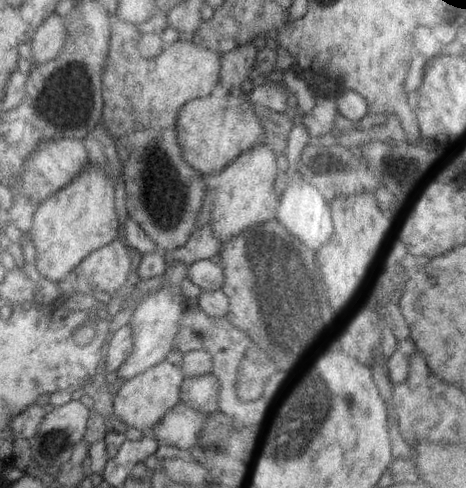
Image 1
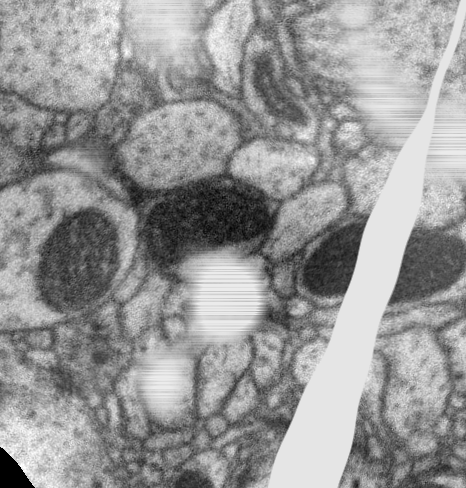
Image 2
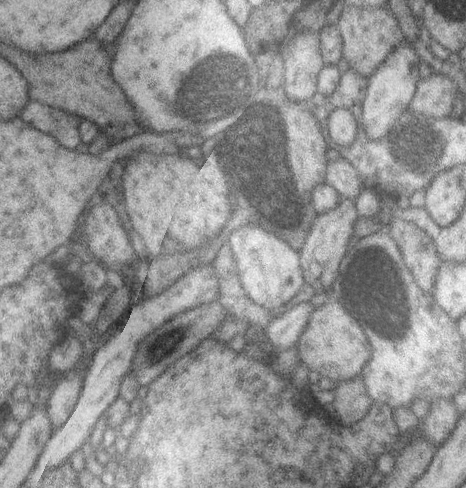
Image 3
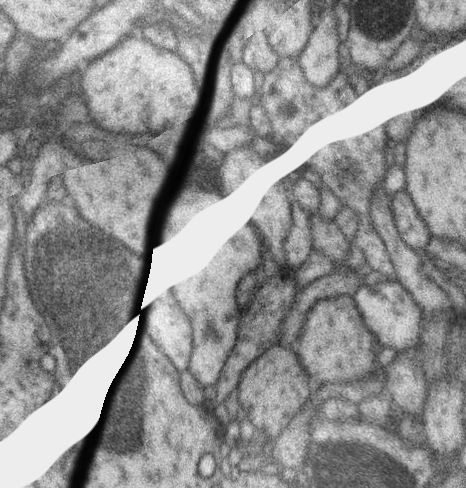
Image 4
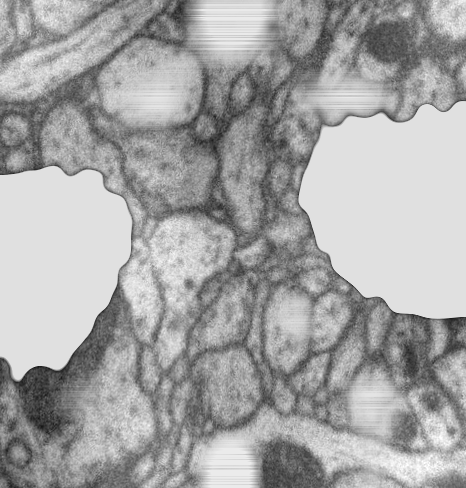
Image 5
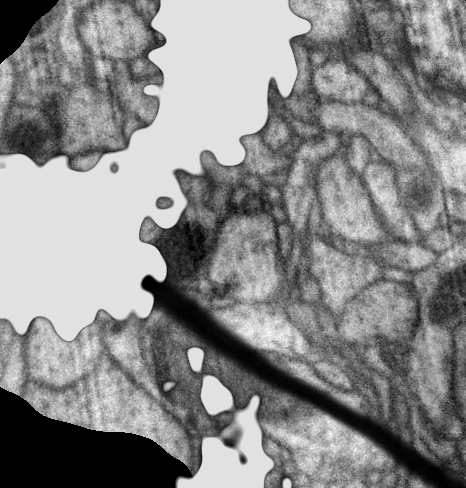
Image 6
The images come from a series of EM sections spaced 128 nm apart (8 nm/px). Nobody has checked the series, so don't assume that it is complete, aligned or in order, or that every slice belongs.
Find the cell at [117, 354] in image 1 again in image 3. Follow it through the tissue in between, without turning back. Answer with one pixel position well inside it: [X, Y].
[436, 98]

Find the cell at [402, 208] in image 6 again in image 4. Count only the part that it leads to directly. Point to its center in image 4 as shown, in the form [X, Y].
[389, 310]

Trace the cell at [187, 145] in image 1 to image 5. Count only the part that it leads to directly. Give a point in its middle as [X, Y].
[233, 388]

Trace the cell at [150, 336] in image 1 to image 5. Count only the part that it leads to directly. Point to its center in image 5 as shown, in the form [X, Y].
[342, 49]

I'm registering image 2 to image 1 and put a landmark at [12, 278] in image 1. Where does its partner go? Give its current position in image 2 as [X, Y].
[407, 446]

